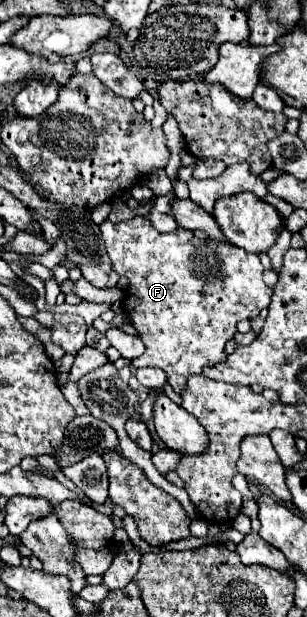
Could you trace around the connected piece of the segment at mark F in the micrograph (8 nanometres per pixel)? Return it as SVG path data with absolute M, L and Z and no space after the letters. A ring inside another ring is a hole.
M136 216L128 222L110 222L104 220L102 236L106 244L106 252L112 260L112 270L120 276L128 278L126 298L124 298L124 314L128 316L130 324L136 328L138 336L146 344L146 352L132 360L136 368L152 366L162 368L168 374L168 384L174 392L182 394L188 382L188 376L202 374L206 366L216 366L226 360L224 346L236 334L236 324L240 320L252 320L270 304L272 288L268 288L262 280L264 267L256 254L244 254L244 250L228 244L228 242L212 242L208 238L198 238L192 230L178 228L168 234L160 234L152 228L146 216ZM214 248L214 260L218 262L220 274L208 272L202 276L200 260L208 256L208 250Z

